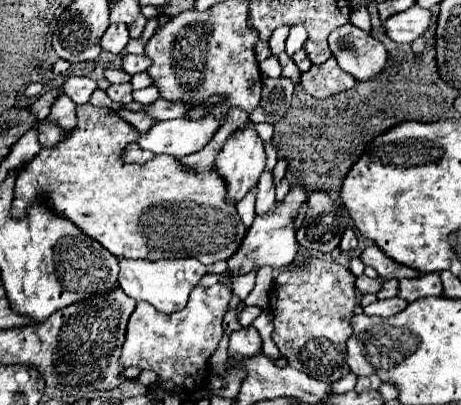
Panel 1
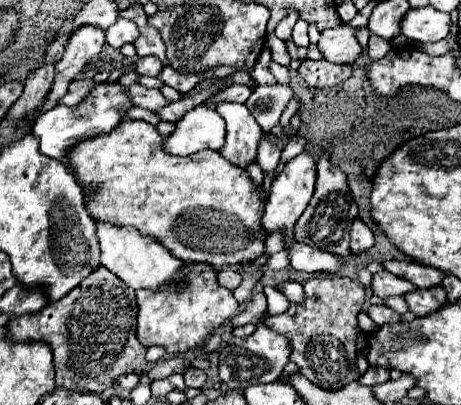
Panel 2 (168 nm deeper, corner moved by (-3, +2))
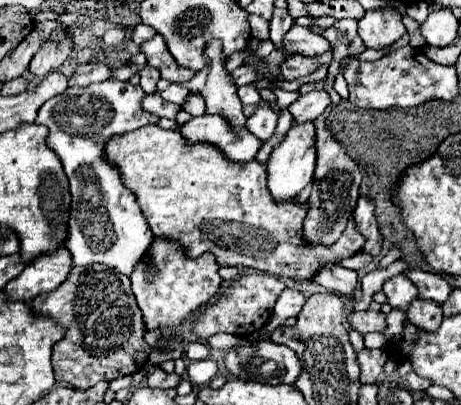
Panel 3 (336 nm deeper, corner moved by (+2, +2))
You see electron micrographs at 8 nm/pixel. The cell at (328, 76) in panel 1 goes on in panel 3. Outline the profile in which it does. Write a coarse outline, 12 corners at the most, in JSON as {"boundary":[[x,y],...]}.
{"boundary":[[328,52],[318,58],[288,56],[280,70],[286,80],[314,72],[330,62]]}

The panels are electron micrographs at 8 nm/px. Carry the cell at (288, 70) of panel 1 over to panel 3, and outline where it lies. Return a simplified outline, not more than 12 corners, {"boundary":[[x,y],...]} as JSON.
{"boundary":[[248,14],[248,24],[256,40],[268,38],[268,20]]}

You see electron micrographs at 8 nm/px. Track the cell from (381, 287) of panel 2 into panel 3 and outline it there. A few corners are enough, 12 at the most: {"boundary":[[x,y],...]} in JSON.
{"boundary":[[400,274],[384,284],[388,304],[402,312],[418,296],[408,276]]}

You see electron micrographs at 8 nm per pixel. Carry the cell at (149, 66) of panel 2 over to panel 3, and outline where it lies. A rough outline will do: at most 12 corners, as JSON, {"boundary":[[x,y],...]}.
{"boundary":[[152,66],[140,72],[140,86],[146,94],[158,92],[160,72]]}

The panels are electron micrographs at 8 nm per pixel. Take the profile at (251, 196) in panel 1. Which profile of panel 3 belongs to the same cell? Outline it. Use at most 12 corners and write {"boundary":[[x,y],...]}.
{"boundary":[[222,116],[192,118],[180,128],[188,144],[210,142],[234,162],[256,158],[262,142]]}

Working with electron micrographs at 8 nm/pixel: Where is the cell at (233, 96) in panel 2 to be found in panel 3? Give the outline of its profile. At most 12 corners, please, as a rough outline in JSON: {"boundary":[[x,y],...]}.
{"boundary":[[254,84],[240,86],[242,104],[258,104],[260,94]]}

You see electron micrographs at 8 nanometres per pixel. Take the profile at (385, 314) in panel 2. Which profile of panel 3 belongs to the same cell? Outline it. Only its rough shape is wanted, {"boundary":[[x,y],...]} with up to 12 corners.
{"boundary":[[352,312],[348,322],[360,334],[382,332],[386,314]]}

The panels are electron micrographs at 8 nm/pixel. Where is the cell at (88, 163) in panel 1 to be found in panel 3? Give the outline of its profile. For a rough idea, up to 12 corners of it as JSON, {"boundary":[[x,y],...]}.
{"boundary":[[144,126],[106,158],[192,258],[310,280],[364,236],[304,242],[256,158]]}

